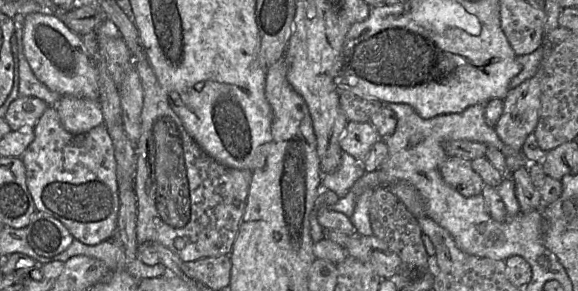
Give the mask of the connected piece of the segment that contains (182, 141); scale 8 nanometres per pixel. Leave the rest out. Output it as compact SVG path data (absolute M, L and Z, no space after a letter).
M147 56L135 61L134 66L144 94L140 137L136 145L137 244L161 243L173 251L183 263L206 257L229 256L244 214L252 172L229 167L205 152L171 108Z

